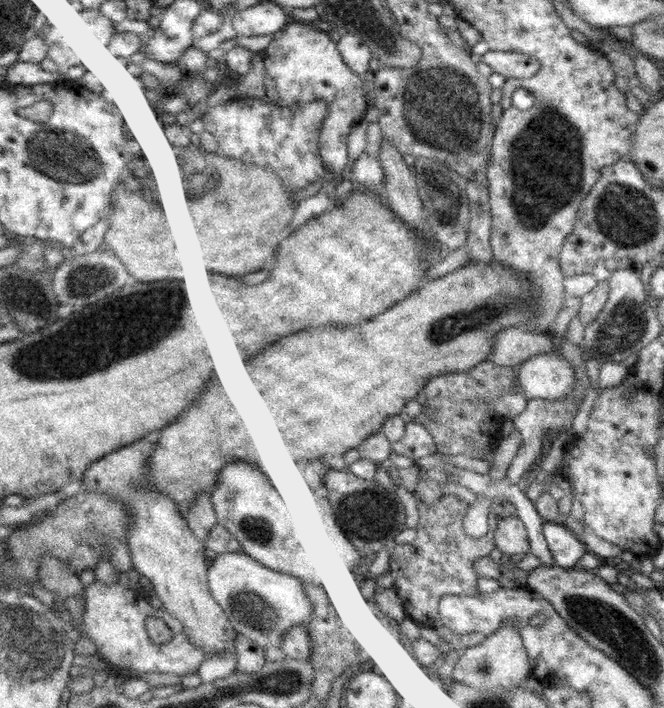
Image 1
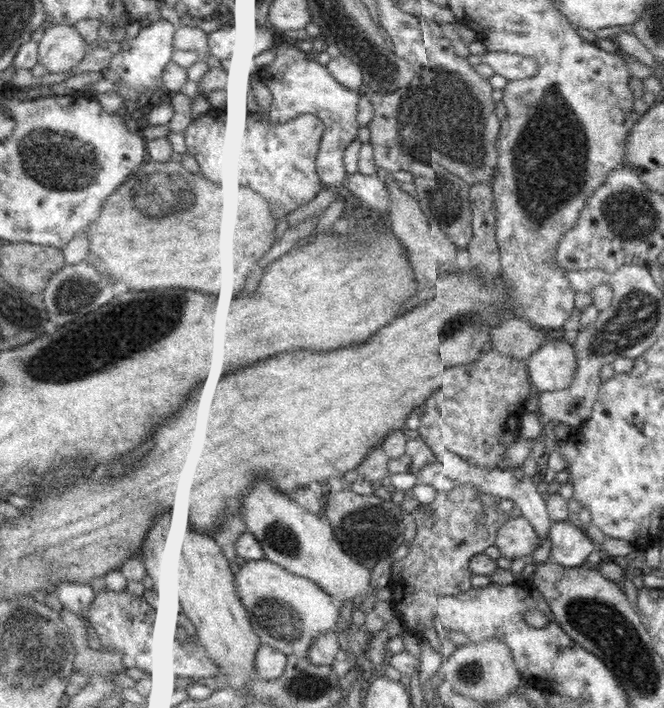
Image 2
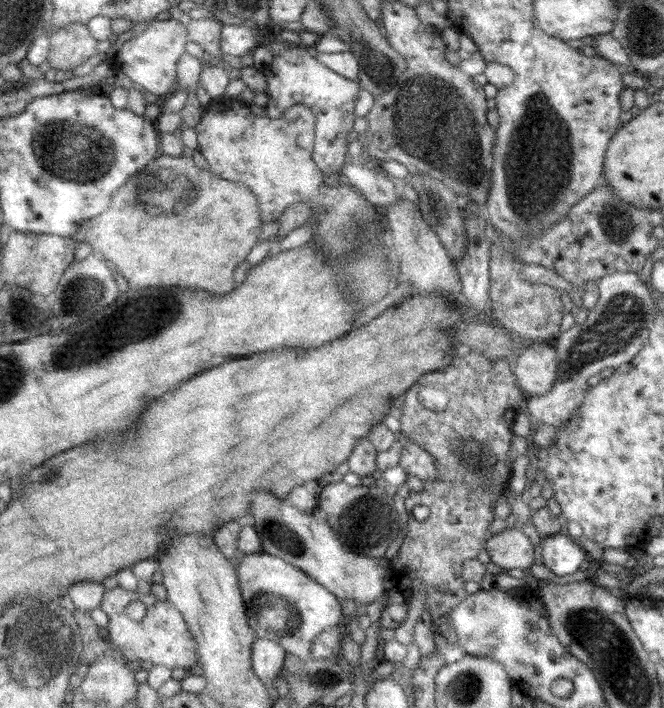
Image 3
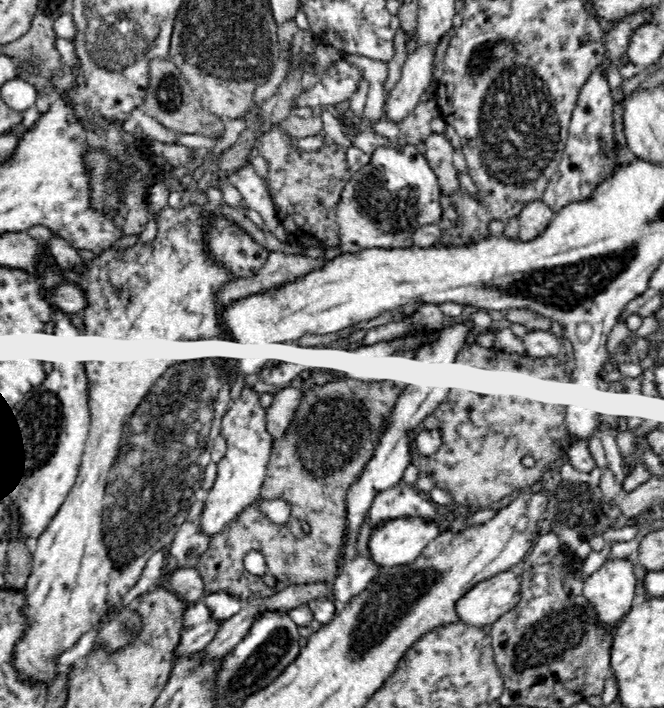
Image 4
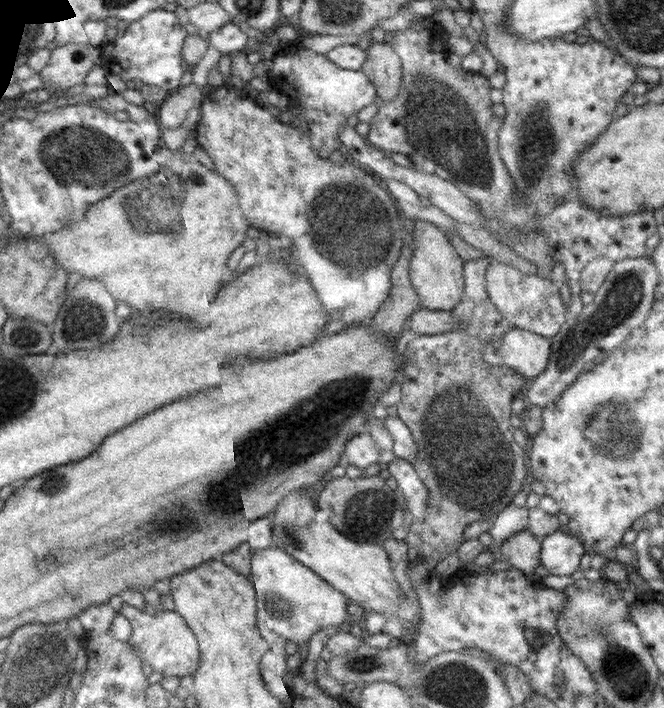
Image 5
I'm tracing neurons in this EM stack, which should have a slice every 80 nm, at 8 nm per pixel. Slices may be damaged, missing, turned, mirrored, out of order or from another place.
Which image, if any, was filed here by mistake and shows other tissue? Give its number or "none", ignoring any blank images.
4

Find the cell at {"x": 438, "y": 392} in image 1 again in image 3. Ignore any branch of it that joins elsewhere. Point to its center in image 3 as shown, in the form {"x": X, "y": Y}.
{"x": 470, "y": 439}

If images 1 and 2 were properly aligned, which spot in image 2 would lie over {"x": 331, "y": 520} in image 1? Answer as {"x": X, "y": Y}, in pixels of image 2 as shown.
{"x": 327, "y": 535}

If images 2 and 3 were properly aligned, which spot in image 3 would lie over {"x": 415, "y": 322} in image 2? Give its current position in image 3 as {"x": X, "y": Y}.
{"x": 403, "y": 312}

